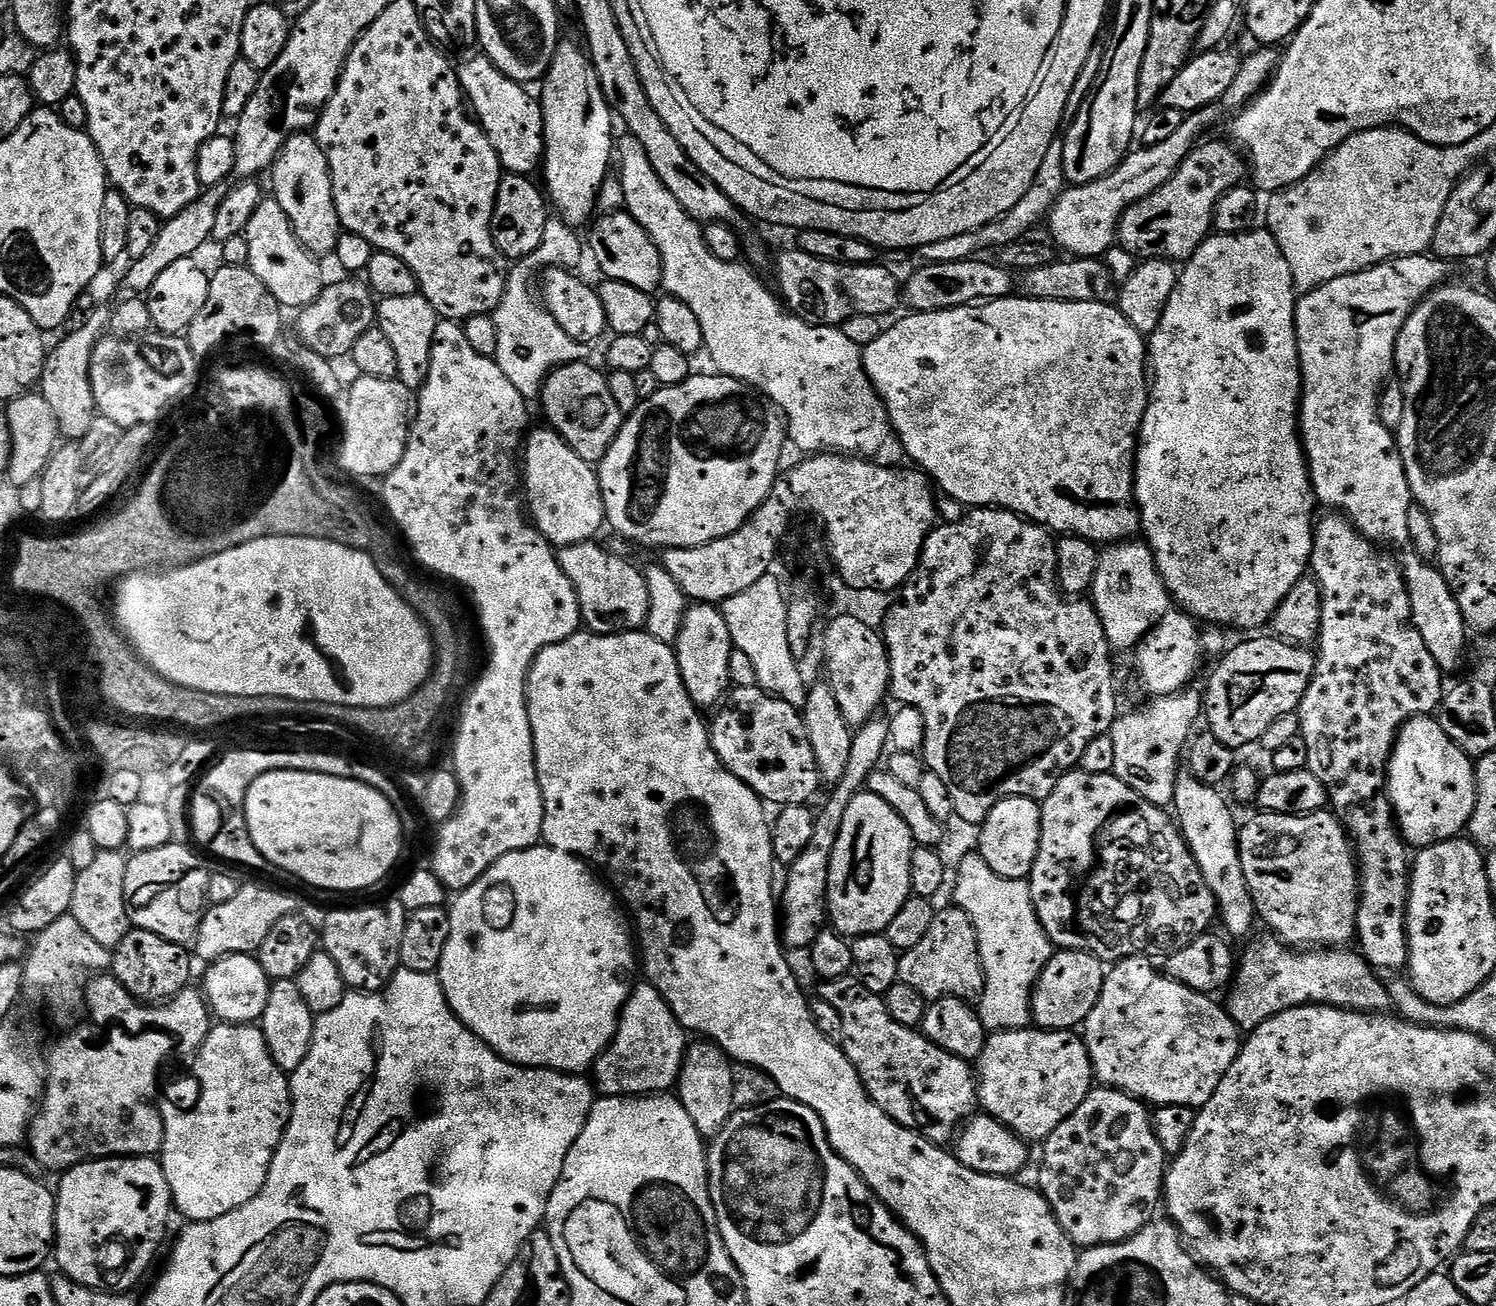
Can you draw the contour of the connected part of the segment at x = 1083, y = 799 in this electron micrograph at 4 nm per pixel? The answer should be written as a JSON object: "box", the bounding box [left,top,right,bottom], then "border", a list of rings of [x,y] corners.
{"box":[1028,770,1218,962],"border":[[[1069,770],[1056,781],[1052,793],[1040,804],[1040,845],[1031,877],[1028,880],[1028,889],[1032,895],[1034,910],[1038,914],[1040,925],[1044,927],[1044,933],[1052,939],[1057,949],[1073,948],[1079,952],[1089,952],[1105,962],[1115,962],[1126,956],[1152,954],[1148,952],[1171,953],[1189,943],[1193,938],[1207,933],[1211,929],[1208,927],[1211,926],[1212,919],[1215,921],[1218,916],[1214,894],[1210,886],[1206,886],[1206,878],[1202,878],[1202,870],[1198,870],[1192,851],[1188,849],[1188,843],[1181,836],[1173,817],[1165,809],[1146,802],[1146,798],[1130,790],[1126,782],[1122,782],[1111,774],[1090,774],[1079,770]]]}

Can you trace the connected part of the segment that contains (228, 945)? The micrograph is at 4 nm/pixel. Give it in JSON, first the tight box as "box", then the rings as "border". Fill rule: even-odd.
{"box":[194,883,293,962],"border":[[[245,883],[230,898],[230,902],[213,904],[205,911],[202,922],[196,931],[194,941],[195,955],[201,956],[204,962],[220,960],[224,956],[242,954],[243,956],[254,954],[262,946],[266,934],[270,934],[274,922],[278,922],[283,916],[293,915],[292,900],[284,892],[275,892],[272,888],[263,888],[260,884]]]}

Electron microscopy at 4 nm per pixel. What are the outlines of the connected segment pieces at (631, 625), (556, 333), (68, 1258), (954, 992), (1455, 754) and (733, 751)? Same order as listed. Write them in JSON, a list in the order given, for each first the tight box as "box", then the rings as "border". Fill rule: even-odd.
[{"box":[558,542,650,636],"border":[[[596,542],[571,544],[559,549],[558,559],[566,578],[576,591],[580,619],[587,631],[597,636],[612,636],[615,632],[634,632],[648,622],[650,594],[644,572],[628,560],[599,548]]]},{"box":[491,218,588,398],"border":[[[550,218],[542,234],[542,242],[534,254],[523,256],[508,269],[508,285],[504,288],[502,298],[496,311],[491,313],[492,328],[496,331],[496,365],[514,382],[514,390],[525,398],[539,397],[544,387],[544,379],[556,368],[564,364],[583,361],[588,352],[587,343],[570,338],[558,322],[545,310],[541,297],[532,289],[532,279],[539,277],[546,268],[575,269],[580,260],[580,236],[573,225],[561,218]]]},{"box":[54,1156,173,1290],"border":[[[109,1156],[107,1158],[88,1158],[83,1162],[77,1162],[59,1177],[60,1189],[55,1189],[54,1199],[56,1201],[56,1235],[54,1237],[54,1260],[63,1275],[70,1277],[74,1282],[91,1288],[103,1288],[105,1290],[116,1290],[121,1286],[132,1286],[140,1280],[140,1275],[152,1264],[156,1256],[156,1243],[160,1240],[160,1228],[168,1224],[168,1215],[173,1215],[172,1195],[170,1186],[166,1182],[166,1174],[162,1170],[159,1159],[151,1156]]]},{"box":[899,906,984,1001],"border":[[[949,906],[935,913],[930,922],[930,928],[922,937],[922,942],[910,950],[906,950],[900,957],[899,983],[906,986],[914,986],[918,994],[922,994],[925,1000],[941,1000],[943,996],[956,996],[959,1000],[975,1001],[984,990],[984,971],[980,965],[980,951],[978,950],[978,938],[972,925],[972,920],[963,910],[955,906]]]},{"box":[1386,715,1476,846],"border":[[[1431,715],[1415,716],[1400,727],[1392,746],[1392,755],[1388,758],[1386,769],[1386,795],[1405,845],[1427,846],[1457,839],[1467,829],[1476,805],[1476,769],[1473,757],[1467,756],[1457,744],[1450,742],[1446,730],[1442,730],[1442,726]]]},{"box":[710,686,822,806],"border":[[[757,686],[733,687],[715,712],[716,717],[710,720],[712,749],[718,754],[722,766],[726,766],[726,770],[730,770],[734,778],[750,786],[750,790],[758,793],[761,800],[769,805],[776,804],[775,806],[808,804],[811,796],[822,788],[818,762],[814,762],[814,746],[810,746],[801,709],[790,706],[790,702],[782,702],[777,696],[768,695],[763,688]]]}]

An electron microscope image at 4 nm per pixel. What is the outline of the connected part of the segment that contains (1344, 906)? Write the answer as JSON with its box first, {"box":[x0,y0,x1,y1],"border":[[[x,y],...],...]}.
{"box":[1238,810,1358,950],"border":[[[1321,810],[1305,816],[1260,812],[1253,820],[1243,821],[1238,832],[1240,862],[1246,886],[1252,895],[1256,915],[1273,928],[1275,935],[1289,946],[1301,950],[1344,946],[1356,934],[1356,897],[1358,861],[1352,841],[1331,811]]]}

